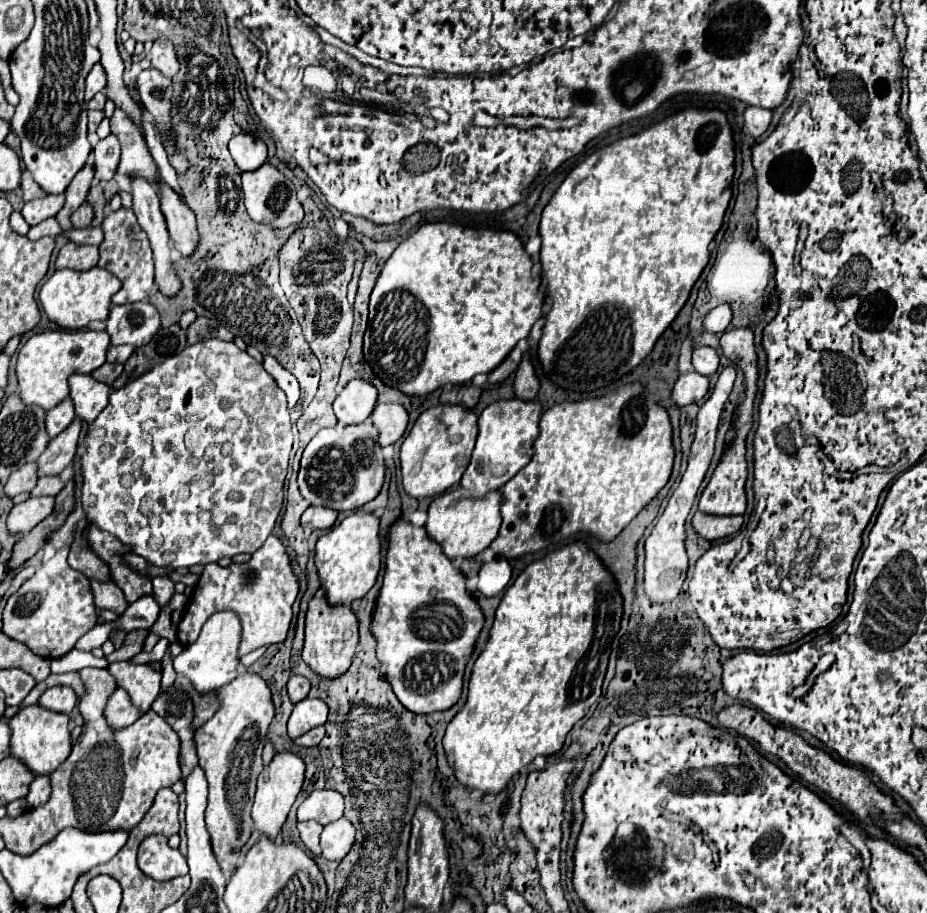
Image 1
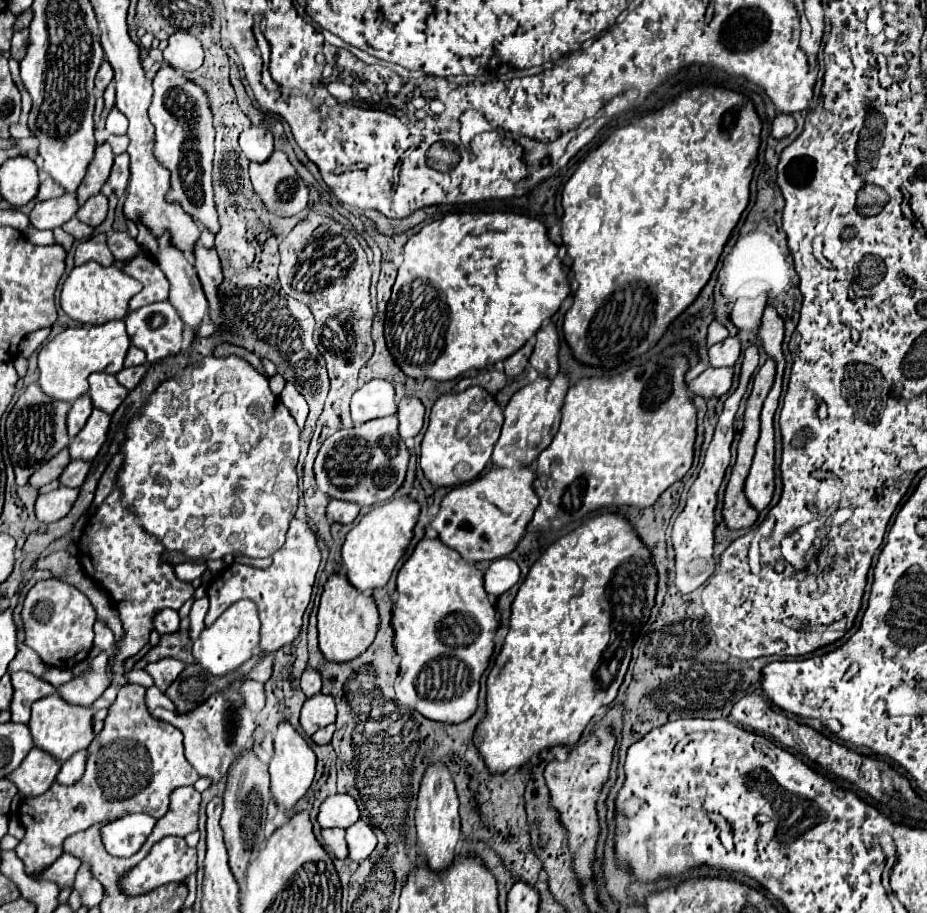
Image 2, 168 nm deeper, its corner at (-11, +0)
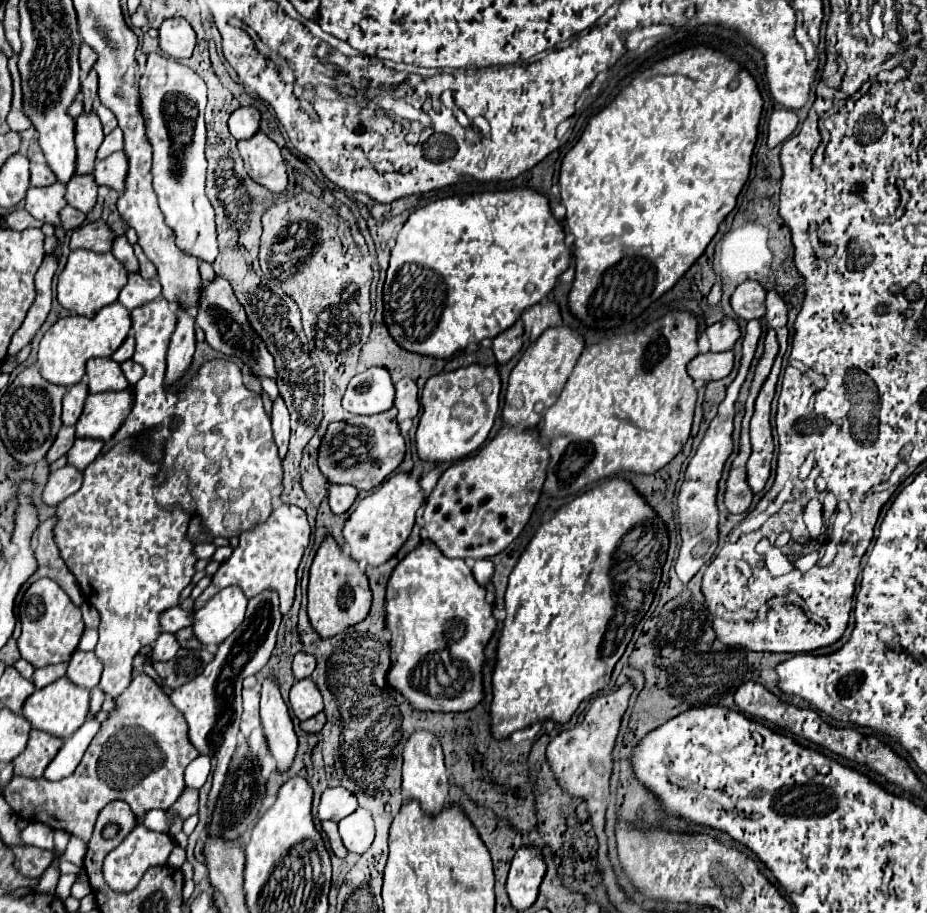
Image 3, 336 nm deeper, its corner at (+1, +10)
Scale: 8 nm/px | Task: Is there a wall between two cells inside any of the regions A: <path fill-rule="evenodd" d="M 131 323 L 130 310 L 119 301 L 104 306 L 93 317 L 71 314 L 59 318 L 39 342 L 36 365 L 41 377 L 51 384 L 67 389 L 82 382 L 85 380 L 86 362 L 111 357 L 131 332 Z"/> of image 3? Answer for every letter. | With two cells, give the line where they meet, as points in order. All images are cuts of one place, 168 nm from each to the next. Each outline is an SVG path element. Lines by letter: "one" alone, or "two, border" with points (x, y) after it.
A: one

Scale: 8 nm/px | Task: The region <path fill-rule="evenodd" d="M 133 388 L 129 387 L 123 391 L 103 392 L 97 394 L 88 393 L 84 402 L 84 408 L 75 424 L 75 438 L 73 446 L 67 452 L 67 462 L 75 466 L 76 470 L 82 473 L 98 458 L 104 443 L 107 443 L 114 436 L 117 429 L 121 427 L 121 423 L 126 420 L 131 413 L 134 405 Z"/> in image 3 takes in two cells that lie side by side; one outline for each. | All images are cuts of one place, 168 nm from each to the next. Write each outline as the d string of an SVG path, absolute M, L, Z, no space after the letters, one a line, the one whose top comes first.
M132 387L117 392L88 393L75 424L75 438L107 443L131 413L133 394Z
M76 438L73 446L67 452L67 462L72 466L75 466L76 470L80 470L82 473L87 469L88 464L91 464L98 458L103 448L103 441L95 441L89 438Z

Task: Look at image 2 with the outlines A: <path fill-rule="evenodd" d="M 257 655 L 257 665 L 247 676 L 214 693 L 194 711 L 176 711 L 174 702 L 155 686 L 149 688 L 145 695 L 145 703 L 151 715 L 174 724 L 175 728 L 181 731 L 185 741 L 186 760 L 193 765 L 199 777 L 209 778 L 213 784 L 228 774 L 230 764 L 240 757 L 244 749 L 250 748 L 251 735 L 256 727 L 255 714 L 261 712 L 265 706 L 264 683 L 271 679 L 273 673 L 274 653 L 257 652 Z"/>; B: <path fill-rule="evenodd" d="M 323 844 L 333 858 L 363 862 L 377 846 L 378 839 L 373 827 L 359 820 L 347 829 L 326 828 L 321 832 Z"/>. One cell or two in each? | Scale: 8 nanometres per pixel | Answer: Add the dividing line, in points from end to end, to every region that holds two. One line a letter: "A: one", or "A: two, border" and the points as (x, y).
A: two, border (263, 683), (250, 679), (239, 686), (245, 705), (254, 714)
B: two, border (346, 829), (345, 841), (348, 858)

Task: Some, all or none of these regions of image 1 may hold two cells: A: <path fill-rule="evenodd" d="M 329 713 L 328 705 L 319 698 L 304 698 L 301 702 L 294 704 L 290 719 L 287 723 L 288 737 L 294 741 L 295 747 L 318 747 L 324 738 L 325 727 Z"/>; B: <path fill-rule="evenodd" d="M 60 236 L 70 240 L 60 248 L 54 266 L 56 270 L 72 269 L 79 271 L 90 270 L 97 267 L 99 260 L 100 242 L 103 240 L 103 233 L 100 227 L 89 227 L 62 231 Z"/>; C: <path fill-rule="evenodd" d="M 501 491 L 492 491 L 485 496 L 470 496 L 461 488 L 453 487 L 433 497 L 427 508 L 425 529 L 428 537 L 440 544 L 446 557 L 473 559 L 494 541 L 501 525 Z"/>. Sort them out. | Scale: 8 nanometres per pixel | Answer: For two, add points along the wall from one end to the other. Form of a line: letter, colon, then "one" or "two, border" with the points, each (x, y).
A: two, border (323, 725), (313, 727), (293, 740)
B: two, border (69, 241), (79, 244), (96, 245)
C: one

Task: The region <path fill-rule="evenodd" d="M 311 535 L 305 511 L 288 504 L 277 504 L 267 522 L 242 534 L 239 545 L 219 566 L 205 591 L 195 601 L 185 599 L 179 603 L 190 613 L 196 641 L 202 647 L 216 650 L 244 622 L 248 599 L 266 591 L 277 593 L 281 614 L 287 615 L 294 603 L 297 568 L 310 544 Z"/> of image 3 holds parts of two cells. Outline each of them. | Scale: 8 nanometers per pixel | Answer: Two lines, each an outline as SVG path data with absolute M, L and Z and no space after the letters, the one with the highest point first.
M277 504L267 522L240 536L237 548L232 550L231 557L225 560L205 591L194 601L194 609L199 610L211 597L227 586L239 586L247 599L266 591L275 591L280 599L282 616L287 615L293 606L295 586L297 585L297 568L301 564L305 549L310 544L311 527L307 514L302 508L288 504Z
M232 585L220 590L199 610L194 609L194 601L190 599L179 605L190 613L196 641L202 647L216 650L244 622L248 599L239 586Z

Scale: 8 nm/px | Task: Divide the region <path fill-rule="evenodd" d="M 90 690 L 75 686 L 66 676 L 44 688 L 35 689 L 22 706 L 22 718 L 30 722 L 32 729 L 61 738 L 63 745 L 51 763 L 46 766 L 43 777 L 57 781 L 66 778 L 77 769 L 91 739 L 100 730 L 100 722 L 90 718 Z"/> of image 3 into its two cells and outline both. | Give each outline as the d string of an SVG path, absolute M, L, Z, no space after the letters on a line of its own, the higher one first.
M66 676L44 688L35 689L22 706L22 718L30 722L32 729L51 734L65 741L90 718L90 690L75 686Z
M92 718L87 719L79 730L63 741L55 758L46 766L43 777L47 780L57 781L70 776L81 763L86 748L99 730L100 722L96 722Z

